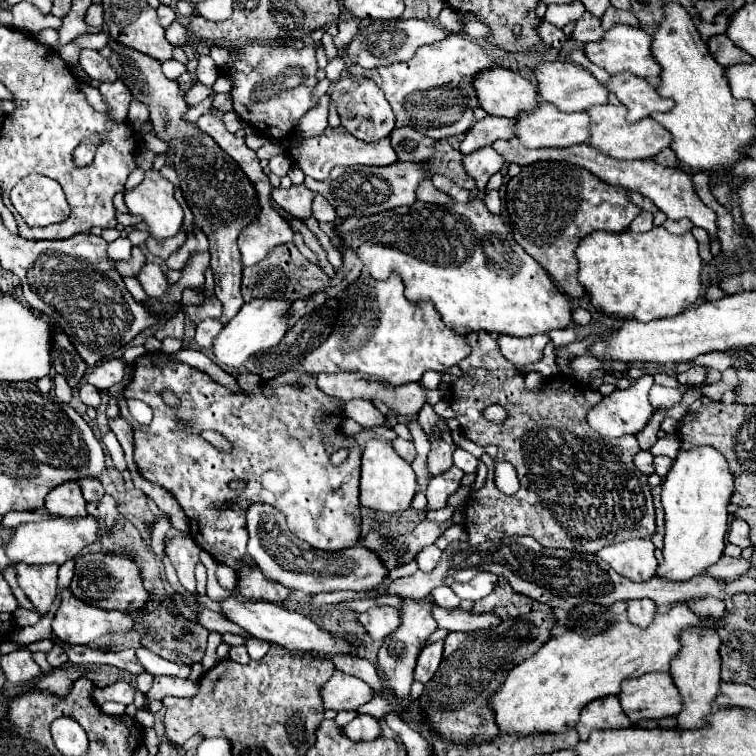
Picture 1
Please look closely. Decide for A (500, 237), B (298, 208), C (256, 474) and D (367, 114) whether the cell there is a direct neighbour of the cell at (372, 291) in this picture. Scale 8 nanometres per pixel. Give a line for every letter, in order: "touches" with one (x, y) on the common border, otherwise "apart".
A: touches (413, 300)
B: apart
C: touches (308, 372)
D: apart

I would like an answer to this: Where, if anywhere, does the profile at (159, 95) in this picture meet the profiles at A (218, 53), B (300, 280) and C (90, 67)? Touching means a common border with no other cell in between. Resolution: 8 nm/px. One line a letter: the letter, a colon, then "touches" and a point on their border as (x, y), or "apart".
A: apart
B: touches (240, 285)
C: touches (113, 67)

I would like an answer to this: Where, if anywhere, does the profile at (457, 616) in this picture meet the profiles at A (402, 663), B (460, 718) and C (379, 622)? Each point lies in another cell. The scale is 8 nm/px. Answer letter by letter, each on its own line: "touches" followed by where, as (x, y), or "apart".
A: touches (434, 617)
B: touches (481, 629)
C: apart

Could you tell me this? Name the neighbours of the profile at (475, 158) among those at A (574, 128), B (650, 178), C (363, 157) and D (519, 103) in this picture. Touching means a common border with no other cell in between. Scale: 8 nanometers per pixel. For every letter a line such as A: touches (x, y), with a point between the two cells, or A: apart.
A: apart
B: touches (498, 153)
C: apart
D: apart

